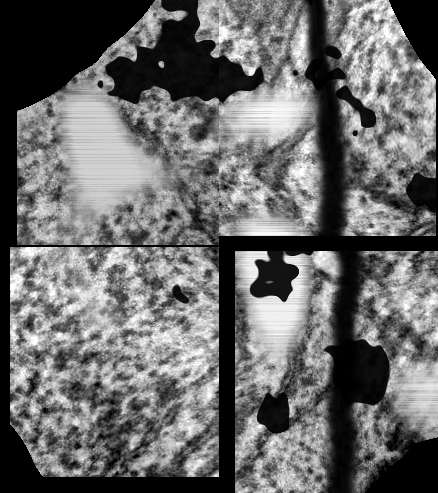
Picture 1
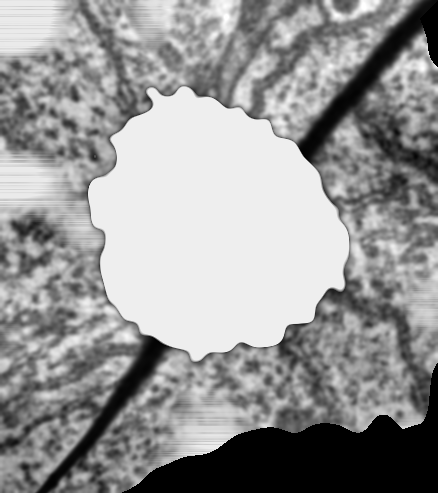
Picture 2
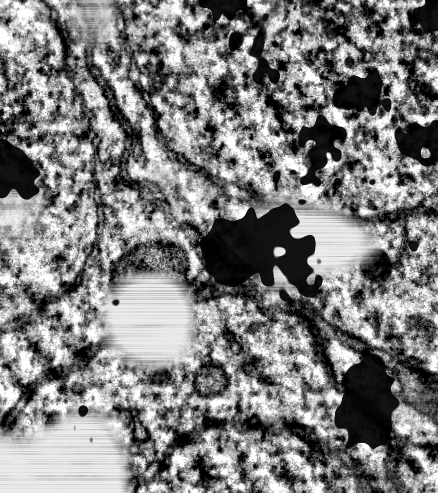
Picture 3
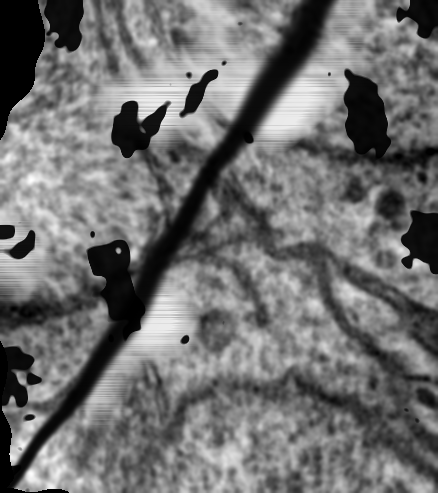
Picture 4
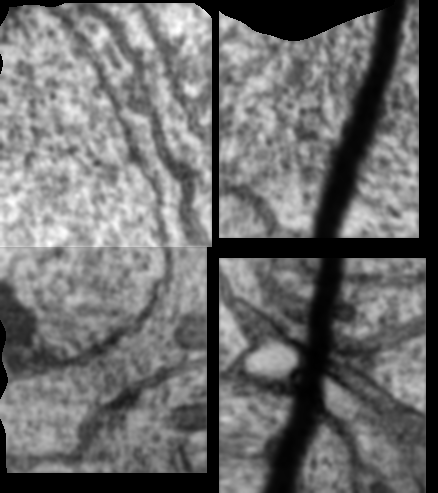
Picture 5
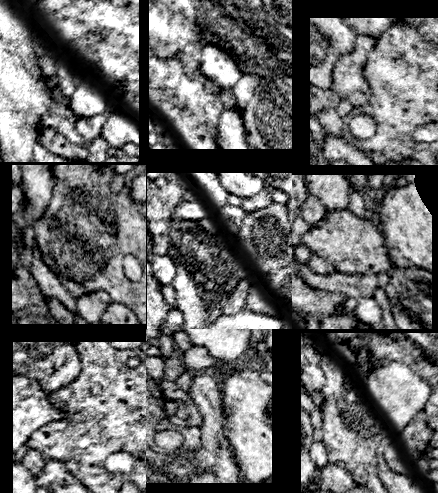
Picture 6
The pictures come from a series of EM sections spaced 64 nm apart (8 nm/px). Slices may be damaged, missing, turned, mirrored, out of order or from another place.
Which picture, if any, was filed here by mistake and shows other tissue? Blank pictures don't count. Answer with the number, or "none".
6

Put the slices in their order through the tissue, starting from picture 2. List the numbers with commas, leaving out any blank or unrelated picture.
2, 5, 1, 4, 3

